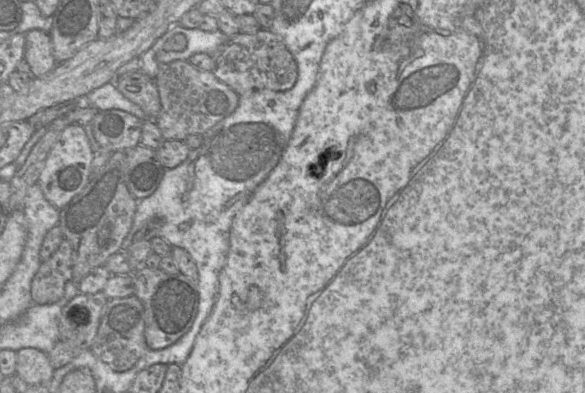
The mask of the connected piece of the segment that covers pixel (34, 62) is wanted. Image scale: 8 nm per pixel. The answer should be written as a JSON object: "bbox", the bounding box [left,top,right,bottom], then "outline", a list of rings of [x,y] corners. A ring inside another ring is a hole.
{"bbox":[24,29,58,77],"outline":[[[37,29],[26,33],[24,59],[30,66],[33,77],[42,77],[54,69],[58,63],[53,56],[48,33]]]}

